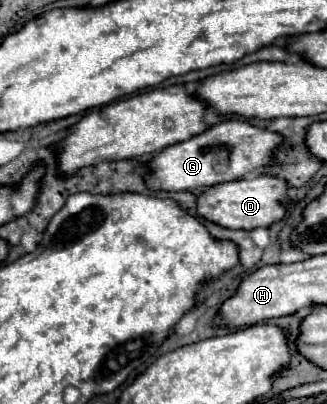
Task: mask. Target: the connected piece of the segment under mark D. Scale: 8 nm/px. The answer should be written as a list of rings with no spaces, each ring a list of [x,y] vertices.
[[[270,175],[244,177],[236,181],[226,181],[218,185],[210,185],[196,197],[196,213],[200,219],[216,223],[226,229],[256,229],[268,227],[274,221],[284,217],[284,193],[288,191],[288,183]]]

